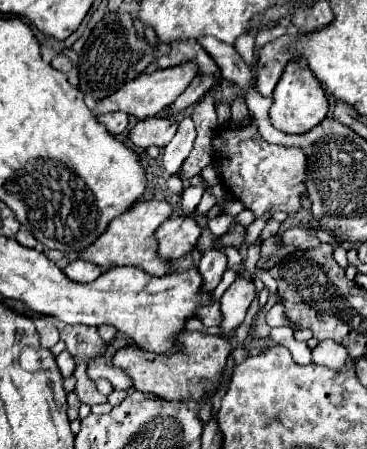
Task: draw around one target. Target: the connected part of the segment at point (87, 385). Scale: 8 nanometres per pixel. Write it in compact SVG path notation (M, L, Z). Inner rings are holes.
M87 361L77 363L77 367L75 367L75 373L73 373L73 375L77 377L75 393L79 395L79 399L81 399L83 403L93 406L107 402L107 397L99 393L95 383L87 377Z

